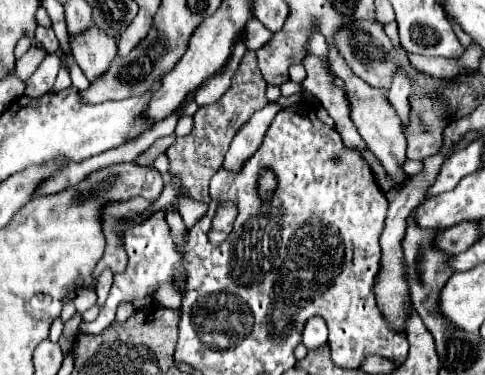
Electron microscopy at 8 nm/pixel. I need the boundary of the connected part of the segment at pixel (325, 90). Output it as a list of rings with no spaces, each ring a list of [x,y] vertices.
[[[312,31],[312,35],[308,37],[308,41],[306,41],[306,55],[302,59],[302,65],[304,65],[306,73],[308,73],[308,77],[302,81],[302,89],[306,89],[308,93],[316,95],[316,99],[320,101],[320,105],[330,113],[330,117],[336,123],[336,131],[342,137],[344,147],[348,147],[350,151],[356,151],[356,153],[362,155],[368,147],[364,145],[364,139],[360,137],[354,121],[350,119],[350,103],[348,103],[348,97],[346,97],[344,89],[334,85],[334,75],[328,69],[328,43],[326,43],[326,37],[320,31]]]

